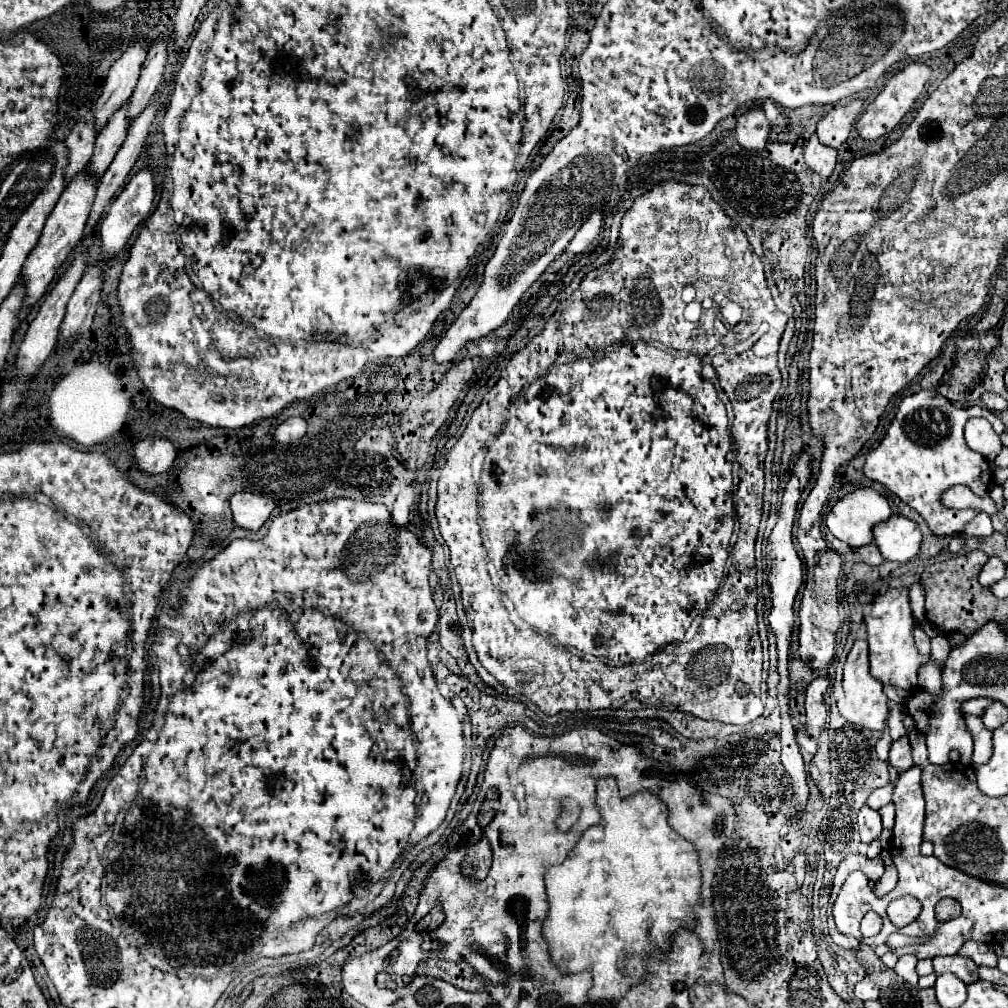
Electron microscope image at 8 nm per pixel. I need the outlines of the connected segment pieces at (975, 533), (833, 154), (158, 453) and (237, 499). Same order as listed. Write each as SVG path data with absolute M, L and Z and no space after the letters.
M979 513L967 527L963 527L963 531L959 533L961 537L987 537L993 533L993 525L991 525L991 517L987 513Z
M813 135L805 147L805 163L819 173L821 177L829 177L835 169L835 161L837 161L837 149L833 147L825 147L819 143L817 135Z
M147 437L139 441L133 451L135 451L137 467L147 473L167 471L177 457L175 445L163 437Z
M235 493L231 497L233 519L241 529L259 531L275 509L273 499L257 493Z

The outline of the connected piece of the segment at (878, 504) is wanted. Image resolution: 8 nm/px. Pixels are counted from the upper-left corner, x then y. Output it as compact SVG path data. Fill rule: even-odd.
M859 489L845 495L827 515L829 531L845 541L849 547L859 549L873 543L873 527L891 517L889 501L875 489Z

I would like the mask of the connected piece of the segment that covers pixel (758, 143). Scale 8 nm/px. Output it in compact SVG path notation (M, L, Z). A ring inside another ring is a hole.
M747 111L737 117L737 143L749 151L763 151L769 139L769 123L763 111Z

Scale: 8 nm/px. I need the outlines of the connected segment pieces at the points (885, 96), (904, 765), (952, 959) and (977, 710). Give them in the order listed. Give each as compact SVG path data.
M909 63L905 69L901 69L897 75L893 75L889 79L889 83L885 85L885 89L875 97L873 103L867 105L867 109L863 111L863 115L857 119L857 131L863 139L879 139L881 135L893 131L893 127L909 113L911 105L915 103L915 99L923 93L929 77L931 77L933 69L929 65L923 63Z
M903 735L901 739L893 741L891 745L891 753L889 753L889 763L897 769L897 771L907 771L913 765L911 759L911 745L909 745L909 737Z
M947 955L947 957L935 957L932 959L935 973L953 973L959 979L963 979L967 985L979 981L979 967L971 963L971 959L961 955Z
M969 699L965 705L963 705L963 713L971 713L971 715L981 715L983 709L987 707L987 703L991 703L991 699Z

